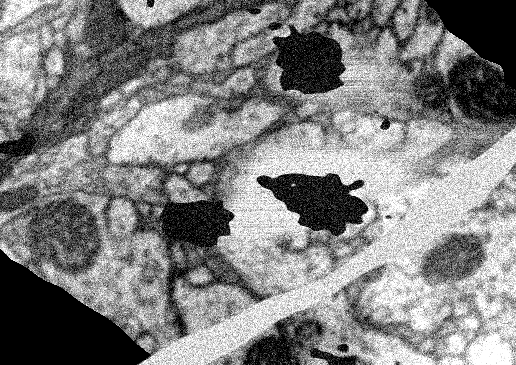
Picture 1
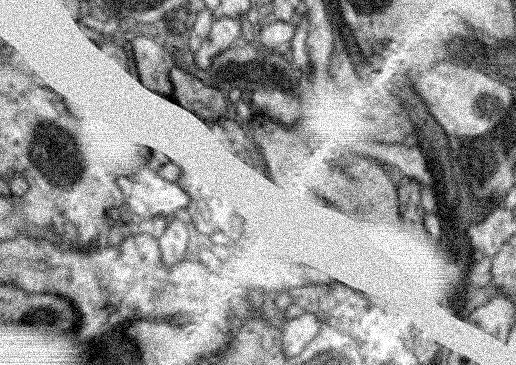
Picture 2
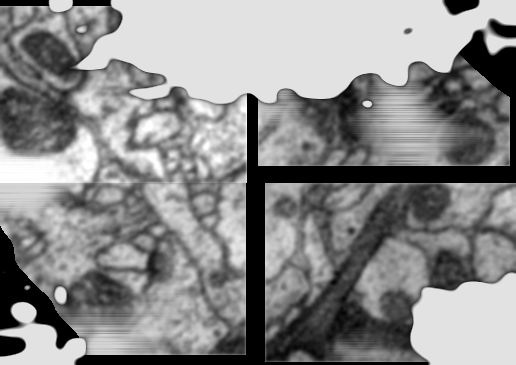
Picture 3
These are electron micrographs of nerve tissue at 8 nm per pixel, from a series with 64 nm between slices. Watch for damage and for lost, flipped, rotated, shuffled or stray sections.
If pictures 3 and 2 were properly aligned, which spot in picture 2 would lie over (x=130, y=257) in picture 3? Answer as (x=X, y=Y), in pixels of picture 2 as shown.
(x=300, y=331)

